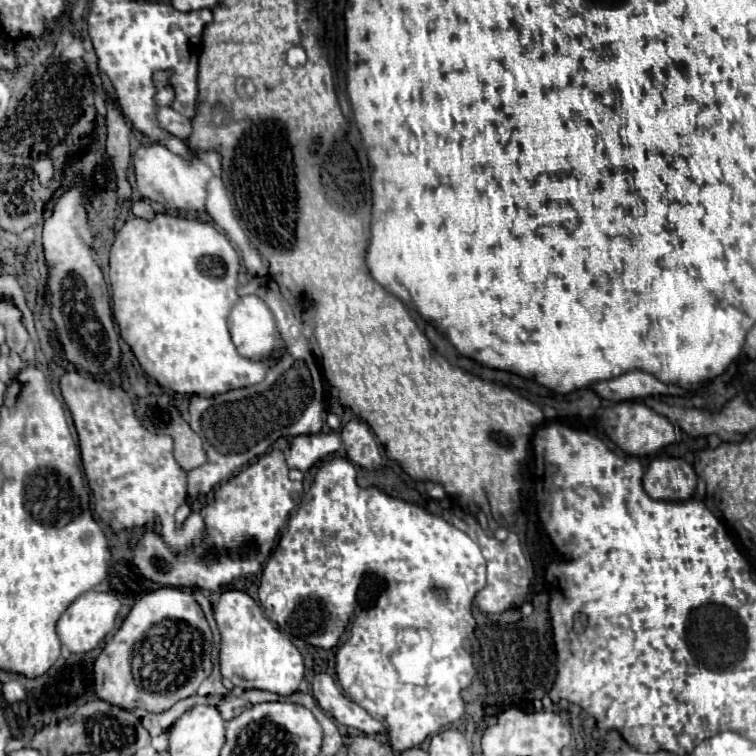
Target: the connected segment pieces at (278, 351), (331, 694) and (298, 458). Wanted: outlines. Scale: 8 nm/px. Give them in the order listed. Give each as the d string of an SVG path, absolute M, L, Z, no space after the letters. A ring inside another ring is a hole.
M244 296L236 302L228 318L228 328L238 354L244 358L258 360L258 362L280 362L286 354L286 344L278 332L274 314L268 308L268 304L258 296Z
M316 674L312 682L312 694L322 710L332 714L340 724L352 726L364 734L378 734L384 728L378 720L374 720L364 708L356 702L348 702L348 698L336 688L336 682L328 674Z
M320 432L316 436L294 436L286 448L286 462L290 468L306 472L312 464L328 454L334 454L342 446L338 432Z

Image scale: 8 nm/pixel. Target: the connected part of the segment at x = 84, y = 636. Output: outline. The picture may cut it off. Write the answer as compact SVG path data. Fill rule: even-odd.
M92 590L92 592L82 594L80 598L76 598L72 602L72 606L60 616L60 620L56 624L56 630L58 630L58 636L60 636L62 644L70 652L94 650L104 640L104 636L114 628L120 606L122 606L120 600L110 592L94 592Z

